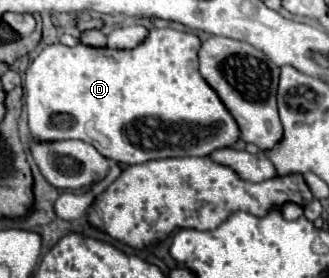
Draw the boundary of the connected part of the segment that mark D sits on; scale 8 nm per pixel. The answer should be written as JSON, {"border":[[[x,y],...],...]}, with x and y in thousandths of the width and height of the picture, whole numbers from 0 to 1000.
{"border":[[[468,101],[456,108],[456,129],[401,180],[274,173],[255,158],[225,173],[188,158],[140,165],[85,237],[73,281],[97,489],[109,504],[255,504],[328,576],[377,597],[523,561],[620,568],[650,540],[711,525],[729,504],[729,460],[669,345],[602,259],[608,158],[614,151],[596,122],[529,101]]]}

